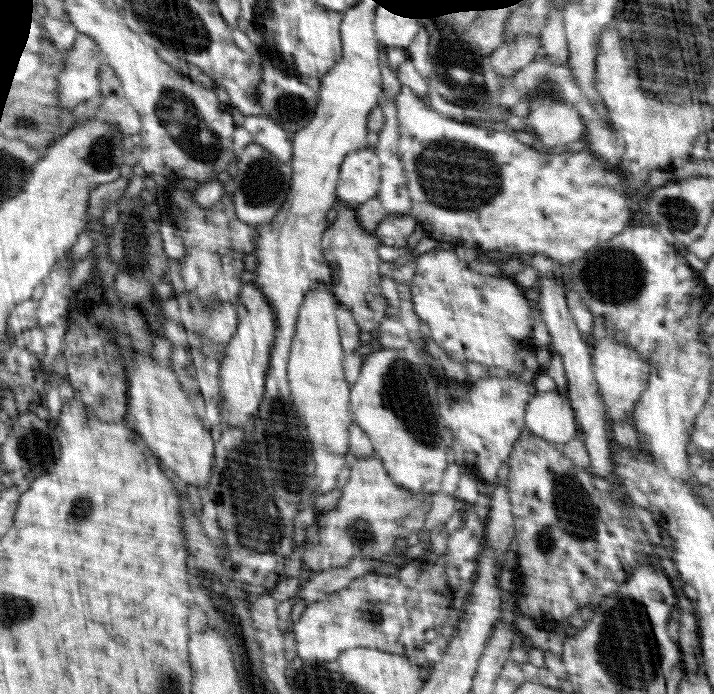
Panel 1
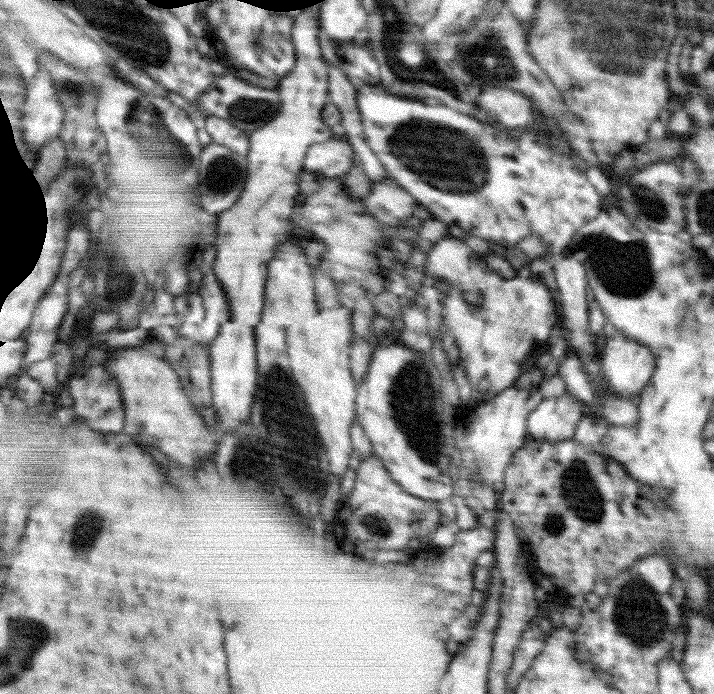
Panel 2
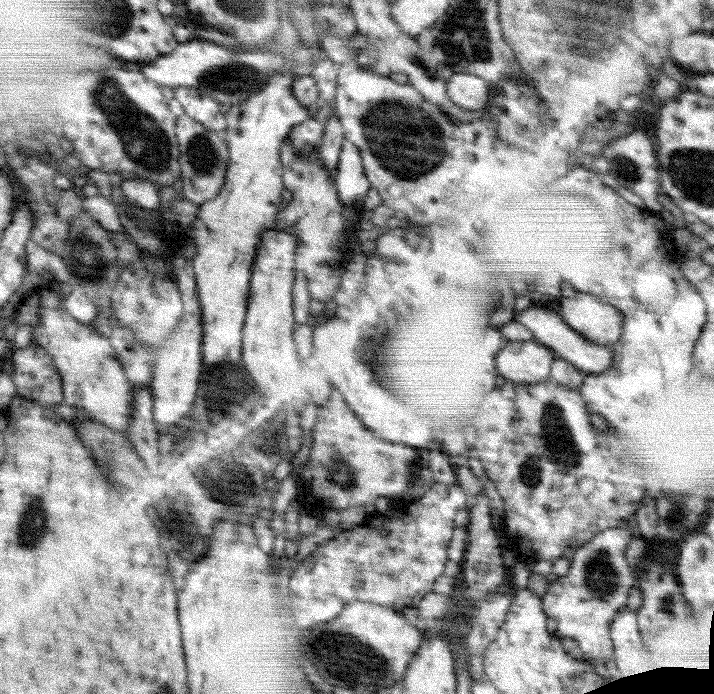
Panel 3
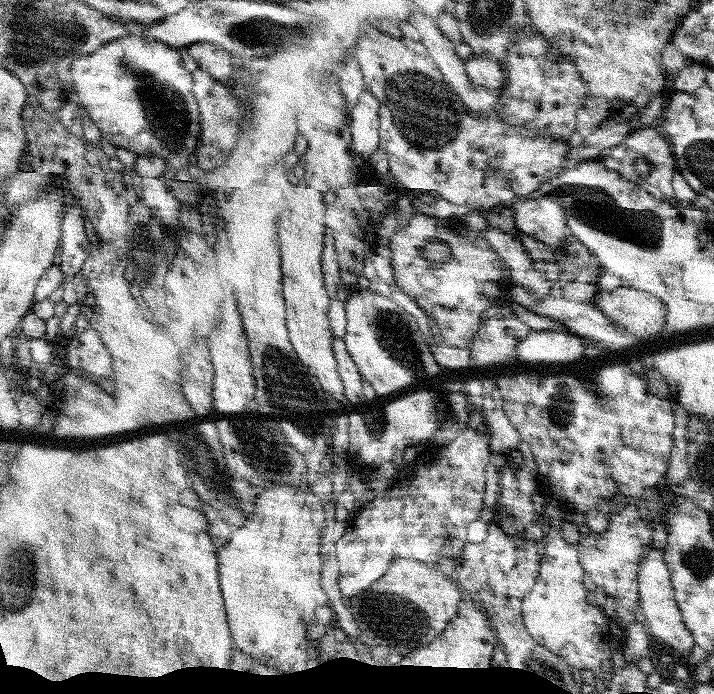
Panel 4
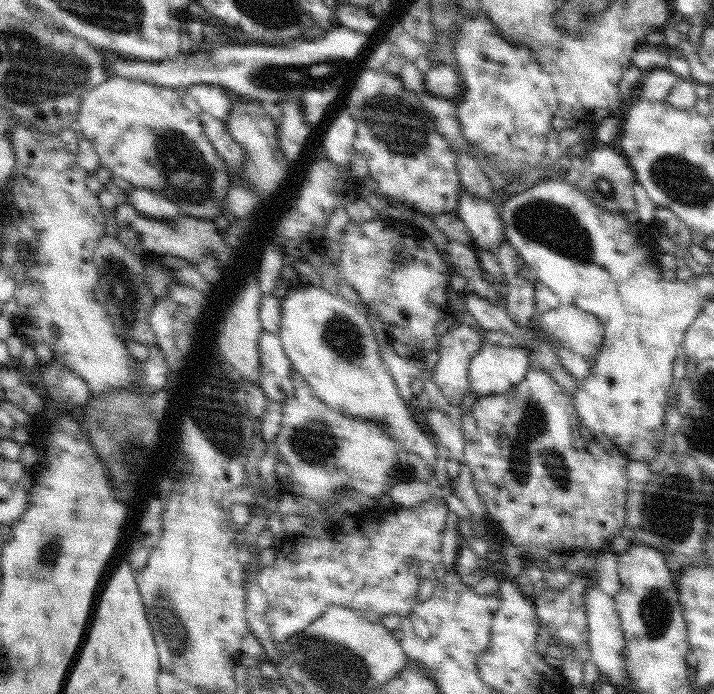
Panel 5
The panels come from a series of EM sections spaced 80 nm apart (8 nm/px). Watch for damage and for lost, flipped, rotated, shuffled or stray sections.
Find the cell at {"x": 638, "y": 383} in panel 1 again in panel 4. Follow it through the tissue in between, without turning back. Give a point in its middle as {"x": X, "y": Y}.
{"x": 646, "y": 316}

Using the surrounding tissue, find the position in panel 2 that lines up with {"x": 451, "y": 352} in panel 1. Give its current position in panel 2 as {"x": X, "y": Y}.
{"x": 472, "y": 365}

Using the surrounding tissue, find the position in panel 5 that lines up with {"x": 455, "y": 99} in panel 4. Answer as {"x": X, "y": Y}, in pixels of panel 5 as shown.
{"x": 425, "y": 106}

